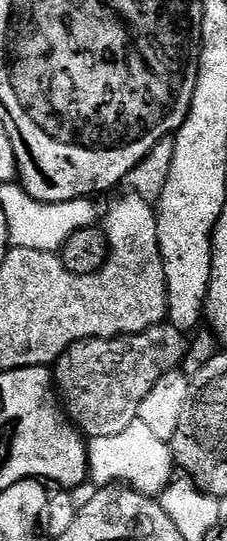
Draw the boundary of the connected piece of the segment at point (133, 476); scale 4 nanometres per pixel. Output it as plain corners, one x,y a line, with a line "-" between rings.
136,421
118,436
102,436
87,443
88,472
91,481
103,488
113,484
127,484
140,494
160,496
172,478
174,463
172,447
167,442
158,440
151,428

